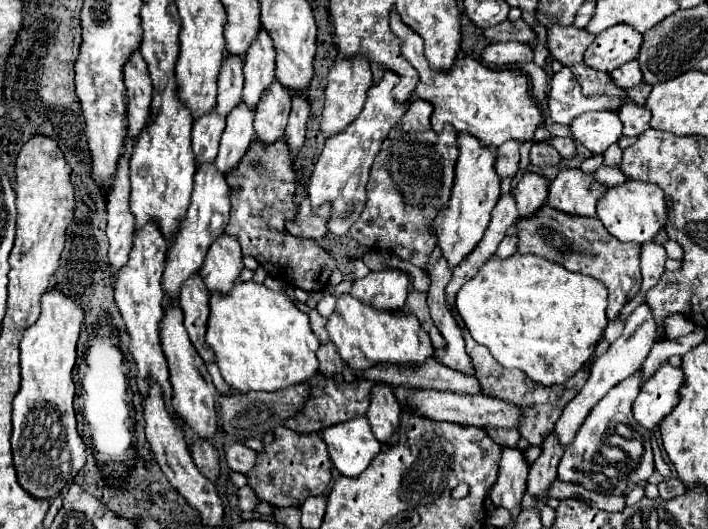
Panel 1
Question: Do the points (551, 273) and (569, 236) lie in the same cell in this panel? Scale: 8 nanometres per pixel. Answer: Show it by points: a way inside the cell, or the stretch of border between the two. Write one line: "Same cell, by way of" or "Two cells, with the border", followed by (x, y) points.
Two cells, with the border (518, 252), (519, 254), (542, 256), (551, 262), (560, 264), (567, 270), (571, 270), (571, 272), (580, 272), (593, 278)

